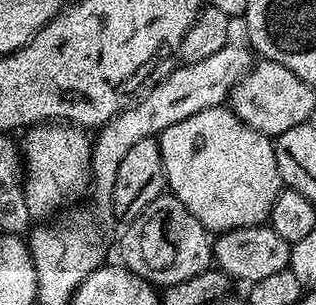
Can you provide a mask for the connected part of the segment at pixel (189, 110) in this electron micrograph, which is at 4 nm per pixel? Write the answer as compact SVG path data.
M229 42L224 48L217 50L217 54L201 62L180 63L179 68L173 69L160 84L152 83L146 89L147 96L141 97L140 100L138 97L134 103L115 115L108 124L98 129L91 145L91 179L97 199L103 202L110 201L117 178L117 166L121 166L121 158L125 158L125 154L129 154L129 150L137 142L141 142L141 138L158 137L159 133L169 126L201 110L218 108L230 97L232 90L235 89L235 83L253 67L252 49L242 47L238 48L235 42Z

